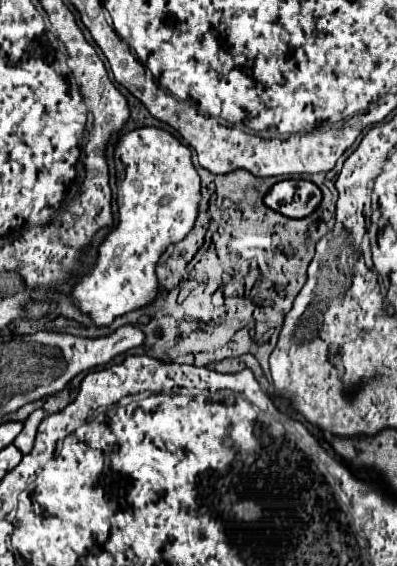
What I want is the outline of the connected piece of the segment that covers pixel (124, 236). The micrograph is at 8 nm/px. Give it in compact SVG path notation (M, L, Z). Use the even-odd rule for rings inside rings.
M141 127L121 135L115 147L117 165L117 205L119 221L117 227L107 235L99 247L97 265L81 277L73 289L73 297L83 313L93 317L95 325L109 325L115 317L139 309L153 301L157 293L155 263L167 245L181 241L193 227L199 203L199 175L191 163L191 149L183 145L173 133L159 127Z

